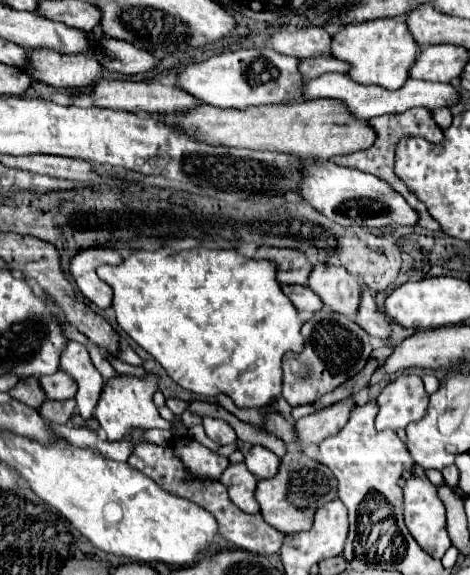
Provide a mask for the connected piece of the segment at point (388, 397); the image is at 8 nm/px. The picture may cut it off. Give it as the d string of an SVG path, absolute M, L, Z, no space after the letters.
M401 374L397 376L397 380L383 388L383 392L377 398L377 404L379 414L375 418L375 428L399 430L425 416L429 394L419 376Z

